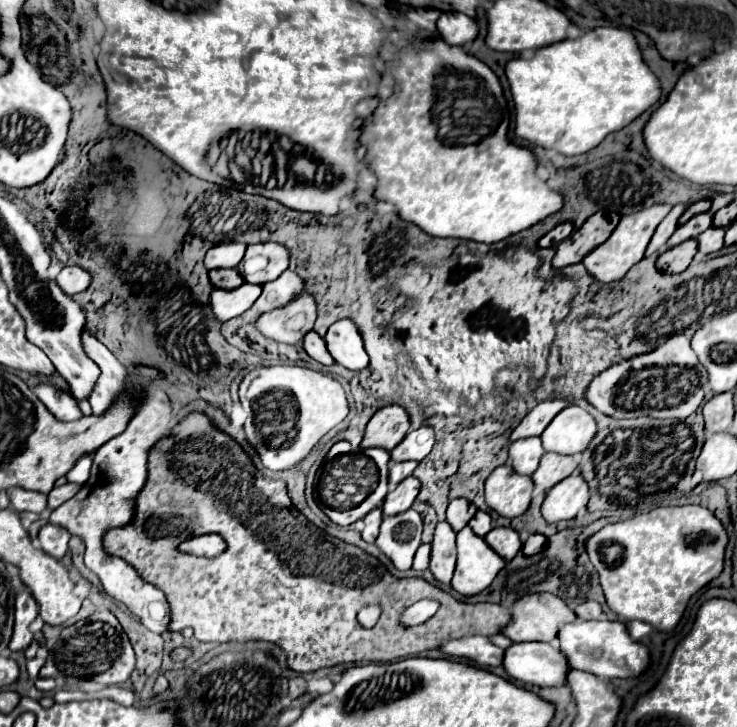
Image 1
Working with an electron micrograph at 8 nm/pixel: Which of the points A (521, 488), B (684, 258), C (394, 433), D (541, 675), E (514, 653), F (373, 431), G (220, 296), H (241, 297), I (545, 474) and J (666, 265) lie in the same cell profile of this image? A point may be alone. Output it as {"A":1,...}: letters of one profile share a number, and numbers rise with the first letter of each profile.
{"A":1,"B":2,"C":3,"D":4,"E":4,"F":3,"G":5,"H":5,"I":6,"J":2}

